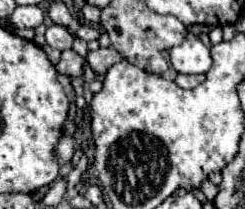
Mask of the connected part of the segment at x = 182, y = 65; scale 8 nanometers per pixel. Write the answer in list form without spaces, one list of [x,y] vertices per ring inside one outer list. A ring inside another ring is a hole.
[[[186,38],[170,50],[170,62],[180,74],[206,74],[212,66],[210,48],[198,38]]]

